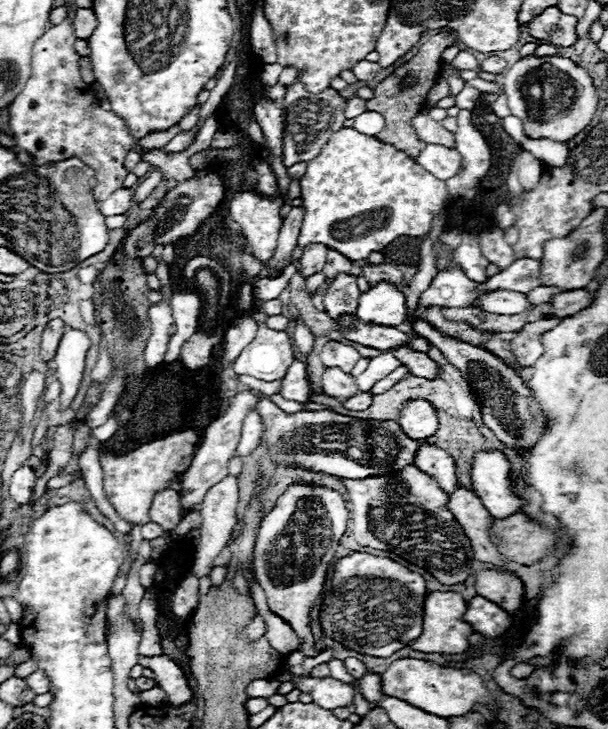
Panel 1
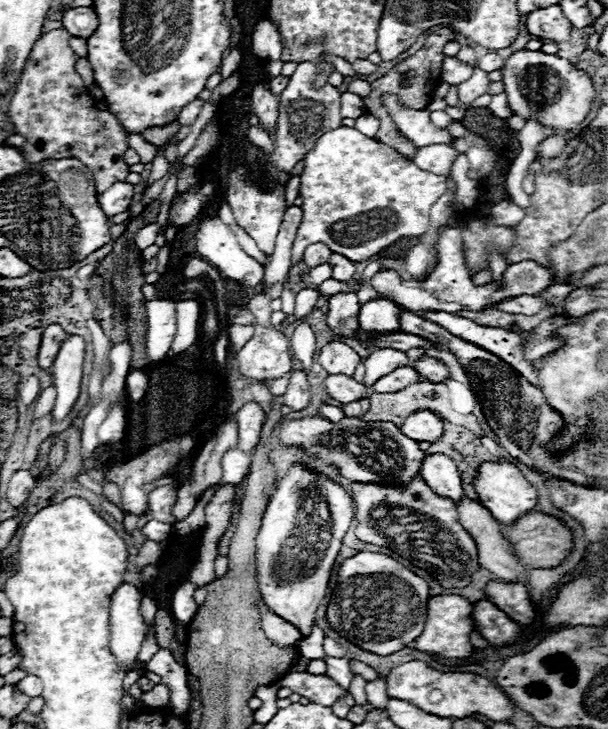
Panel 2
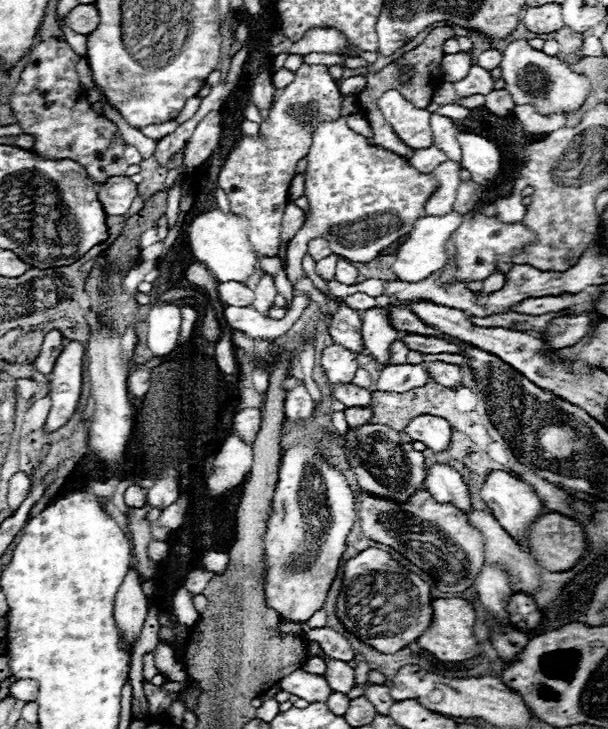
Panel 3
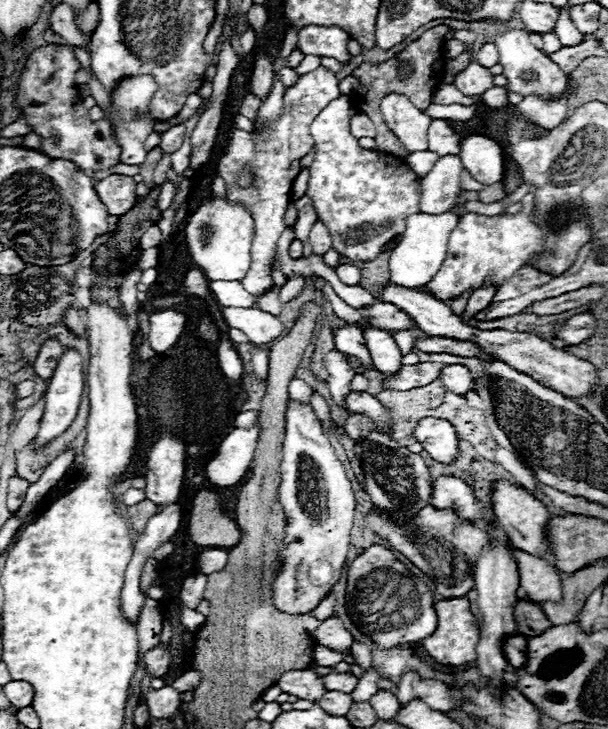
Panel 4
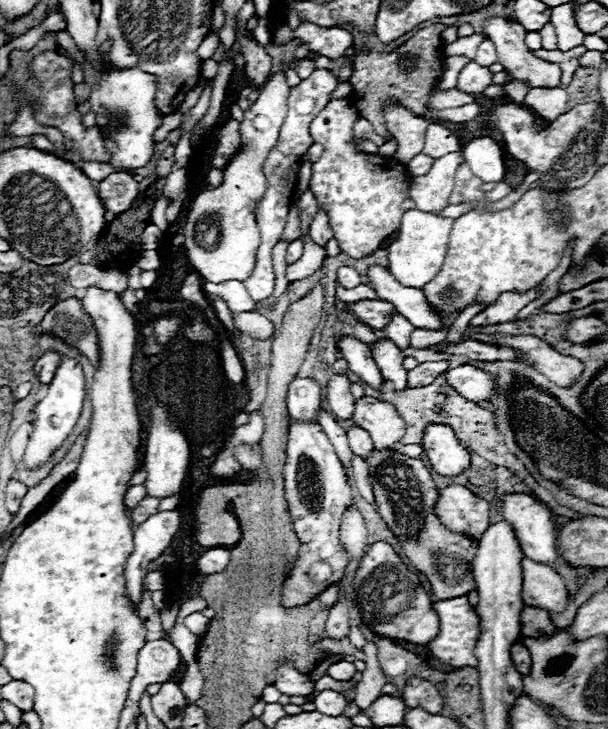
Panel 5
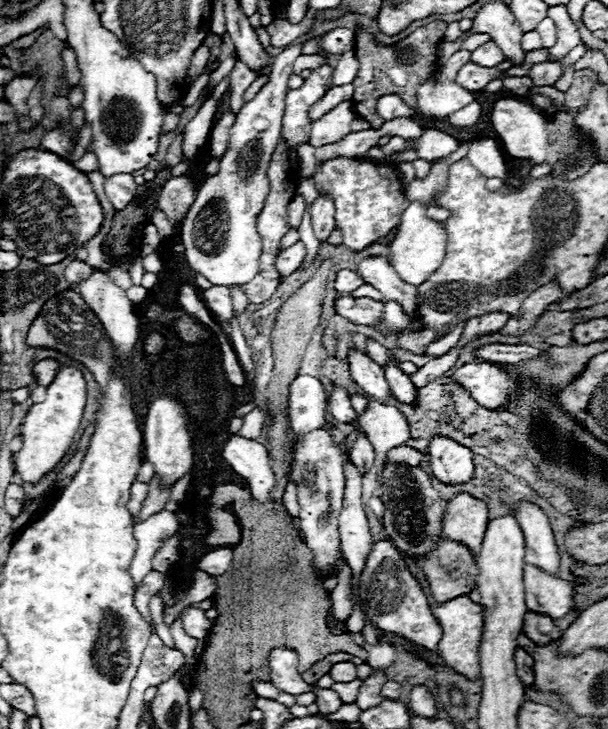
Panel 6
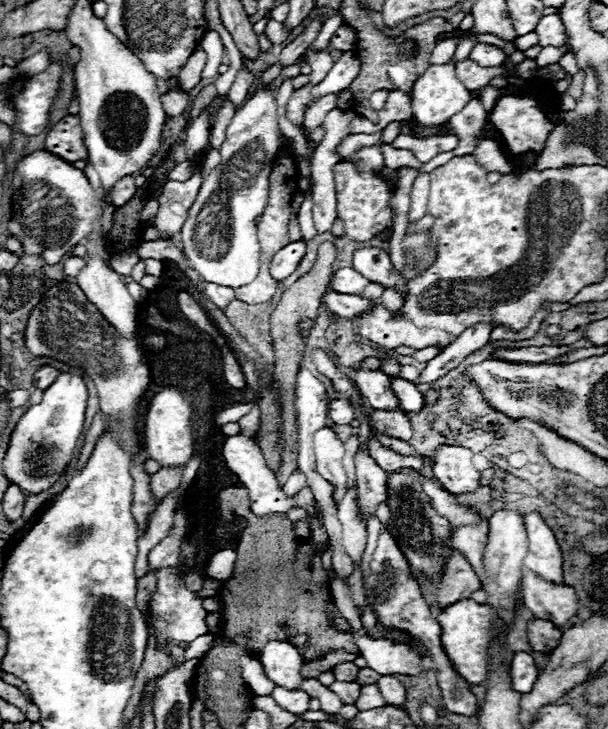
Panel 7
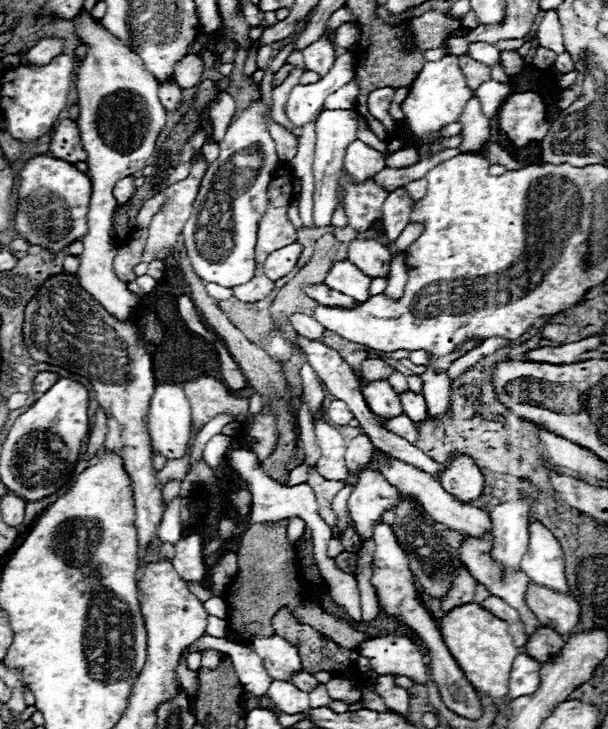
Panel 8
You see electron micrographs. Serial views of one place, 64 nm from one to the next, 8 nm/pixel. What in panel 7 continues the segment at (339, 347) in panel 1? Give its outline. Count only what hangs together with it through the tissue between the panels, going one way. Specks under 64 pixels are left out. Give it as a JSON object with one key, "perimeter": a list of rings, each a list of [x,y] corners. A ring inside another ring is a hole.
{"perimeter":[[[332,400],[328,404],[326,414],[328,414],[328,420],[332,420],[334,424],[350,424],[356,418],[354,410],[350,408],[350,404],[346,400]]]}

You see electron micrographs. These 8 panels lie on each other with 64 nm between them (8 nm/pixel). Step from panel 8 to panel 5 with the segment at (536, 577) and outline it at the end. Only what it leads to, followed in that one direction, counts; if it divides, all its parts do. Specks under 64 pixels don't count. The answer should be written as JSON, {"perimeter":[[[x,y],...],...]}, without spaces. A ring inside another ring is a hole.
{"perimeter":[[[504,494],[502,496],[502,516],[504,516],[504,520],[512,522],[526,558],[552,566],[552,568],[556,566],[558,552],[556,552],[556,544],[554,544],[556,542],[554,524],[550,520],[550,510],[544,504],[540,504],[538,500],[534,500],[528,494]]]}

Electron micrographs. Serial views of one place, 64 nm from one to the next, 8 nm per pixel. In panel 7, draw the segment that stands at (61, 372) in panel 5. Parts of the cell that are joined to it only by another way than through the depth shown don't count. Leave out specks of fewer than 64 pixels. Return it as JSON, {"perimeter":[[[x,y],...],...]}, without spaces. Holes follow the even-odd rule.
{"perimeter":[[[60,374],[50,388],[44,390],[44,398],[38,406],[30,406],[26,414],[14,426],[6,456],[4,476],[10,484],[16,484],[24,494],[40,494],[54,486],[70,468],[76,458],[78,436],[82,434],[86,420],[88,390],[80,376]]]}

